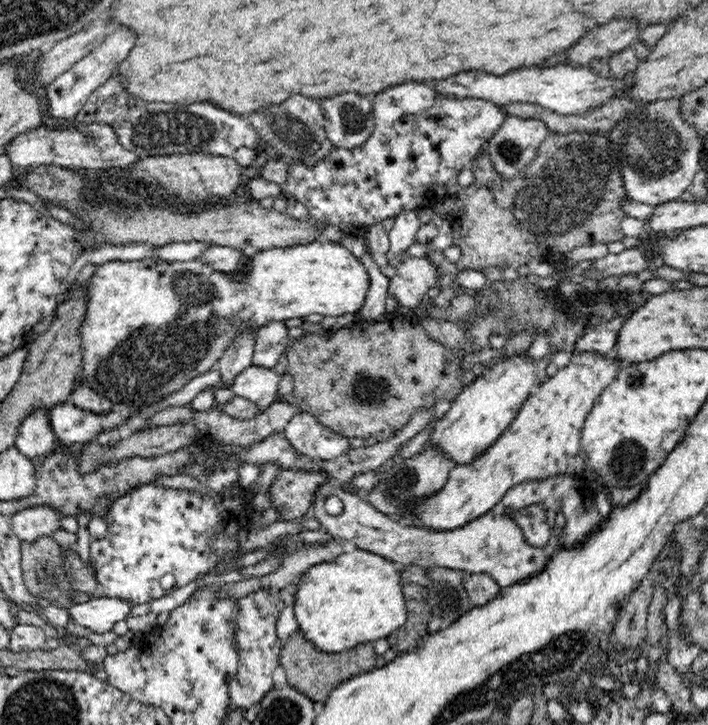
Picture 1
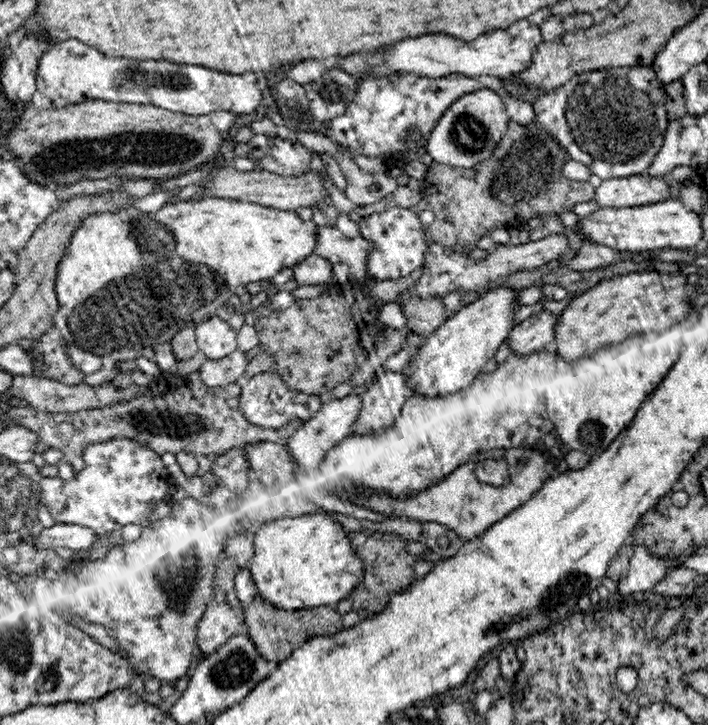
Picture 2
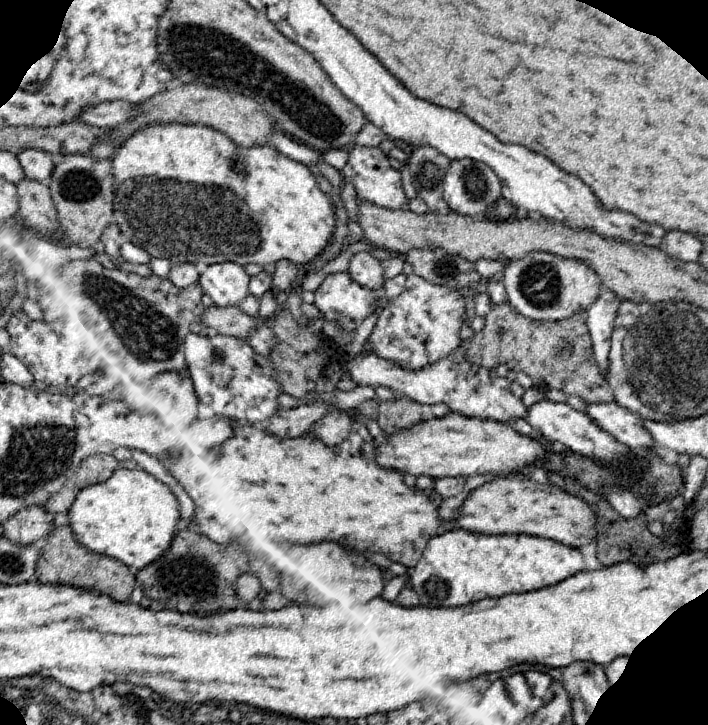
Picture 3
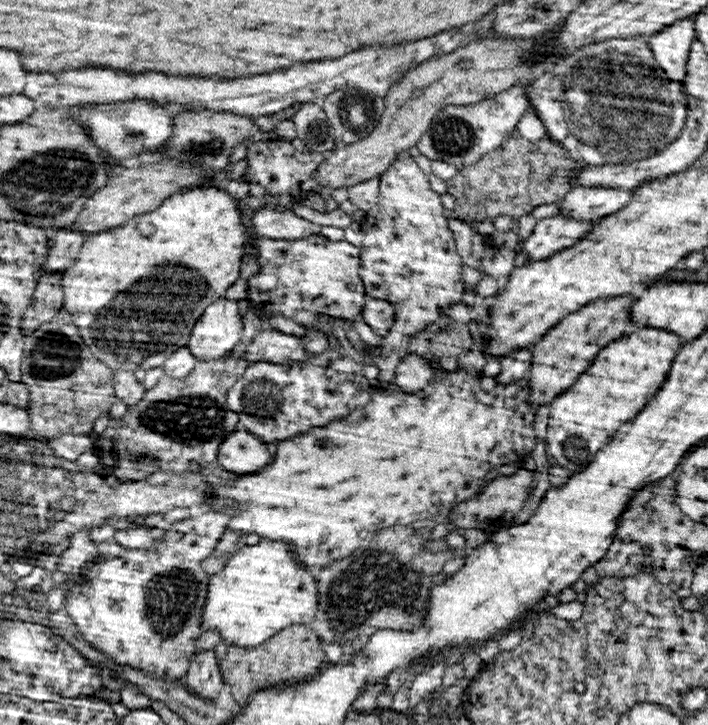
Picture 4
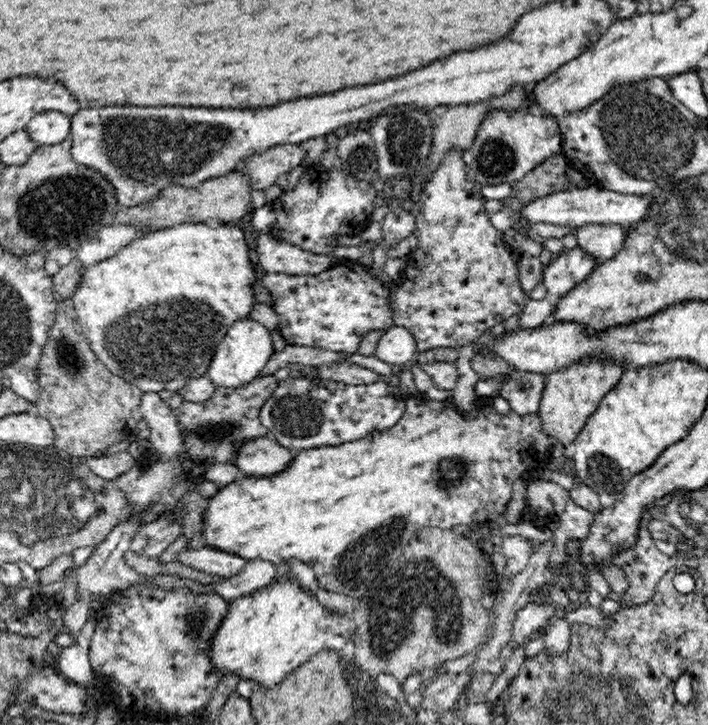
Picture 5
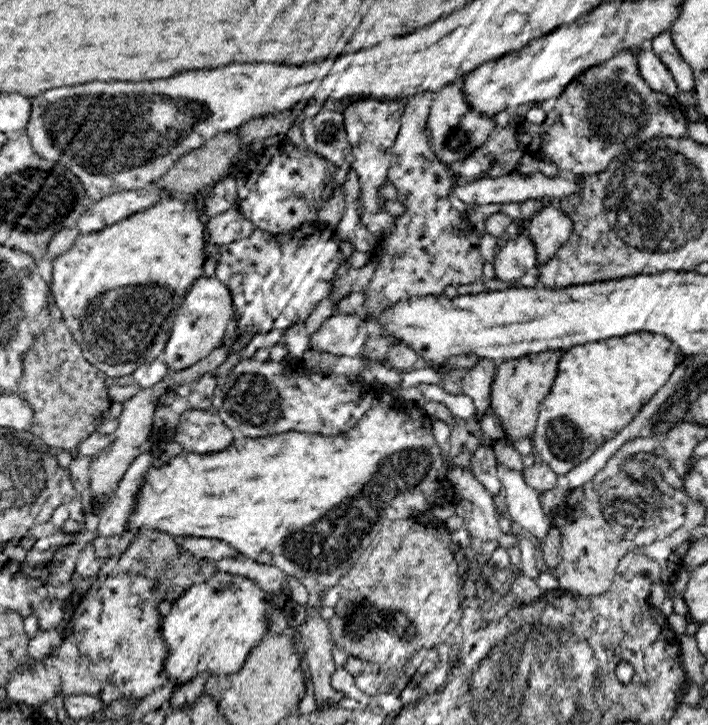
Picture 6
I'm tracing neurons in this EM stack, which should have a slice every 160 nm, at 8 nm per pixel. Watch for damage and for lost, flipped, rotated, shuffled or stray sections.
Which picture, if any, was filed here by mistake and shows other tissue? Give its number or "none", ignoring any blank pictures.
none

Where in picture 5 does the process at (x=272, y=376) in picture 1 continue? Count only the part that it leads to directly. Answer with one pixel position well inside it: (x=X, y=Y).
(x=243, y=353)

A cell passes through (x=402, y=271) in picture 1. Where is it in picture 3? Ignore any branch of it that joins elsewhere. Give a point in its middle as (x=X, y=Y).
(x=364, y=268)

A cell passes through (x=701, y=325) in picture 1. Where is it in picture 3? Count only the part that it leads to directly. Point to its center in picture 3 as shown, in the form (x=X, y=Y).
(x=507, y=505)

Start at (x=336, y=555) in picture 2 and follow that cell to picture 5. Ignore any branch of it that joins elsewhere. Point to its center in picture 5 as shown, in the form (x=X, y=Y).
(x=268, y=635)

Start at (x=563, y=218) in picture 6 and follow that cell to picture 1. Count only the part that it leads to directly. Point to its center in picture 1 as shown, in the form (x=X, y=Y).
(x=673, y=216)

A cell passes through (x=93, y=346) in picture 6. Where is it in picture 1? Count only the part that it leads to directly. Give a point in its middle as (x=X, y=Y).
(x=125, y=356)

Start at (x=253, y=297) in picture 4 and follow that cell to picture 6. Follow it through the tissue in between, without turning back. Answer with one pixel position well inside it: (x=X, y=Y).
(x=276, y=281)

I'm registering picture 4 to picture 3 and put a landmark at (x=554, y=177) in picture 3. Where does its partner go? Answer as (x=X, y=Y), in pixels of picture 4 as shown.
(x=399, y=46)

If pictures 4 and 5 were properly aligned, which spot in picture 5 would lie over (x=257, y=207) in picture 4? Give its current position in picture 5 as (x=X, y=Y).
(x=291, y=244)

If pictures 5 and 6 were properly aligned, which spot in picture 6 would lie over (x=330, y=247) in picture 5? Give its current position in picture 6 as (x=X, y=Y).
(x=294, y=215)

